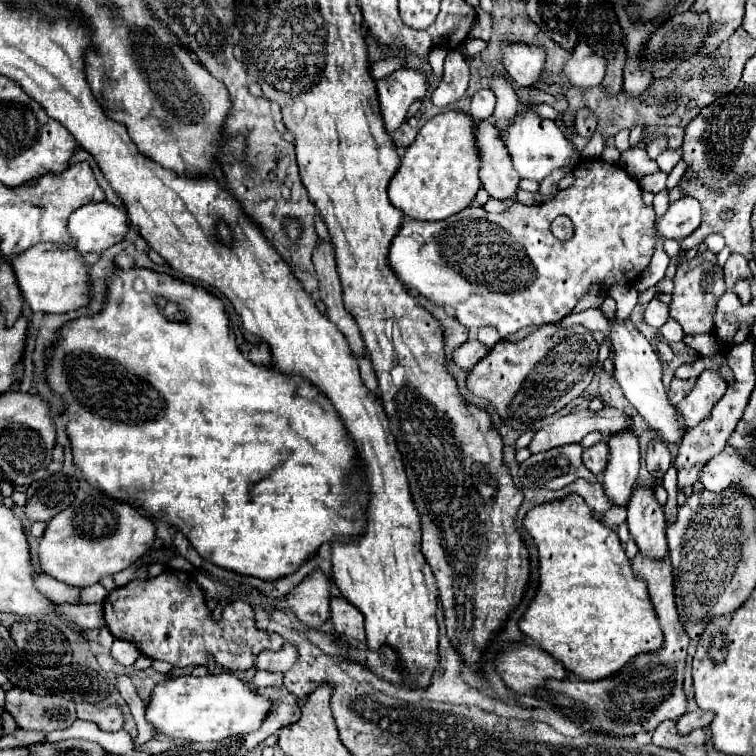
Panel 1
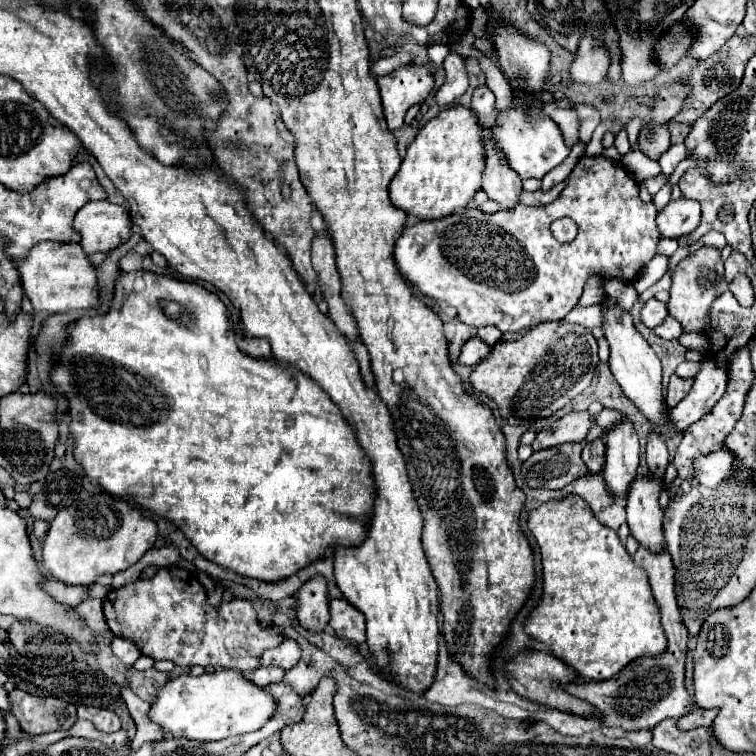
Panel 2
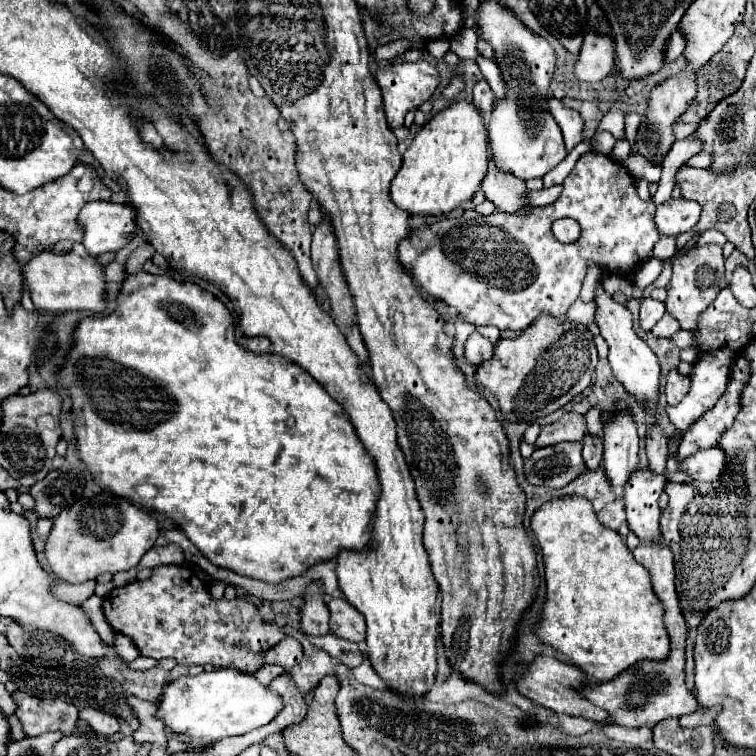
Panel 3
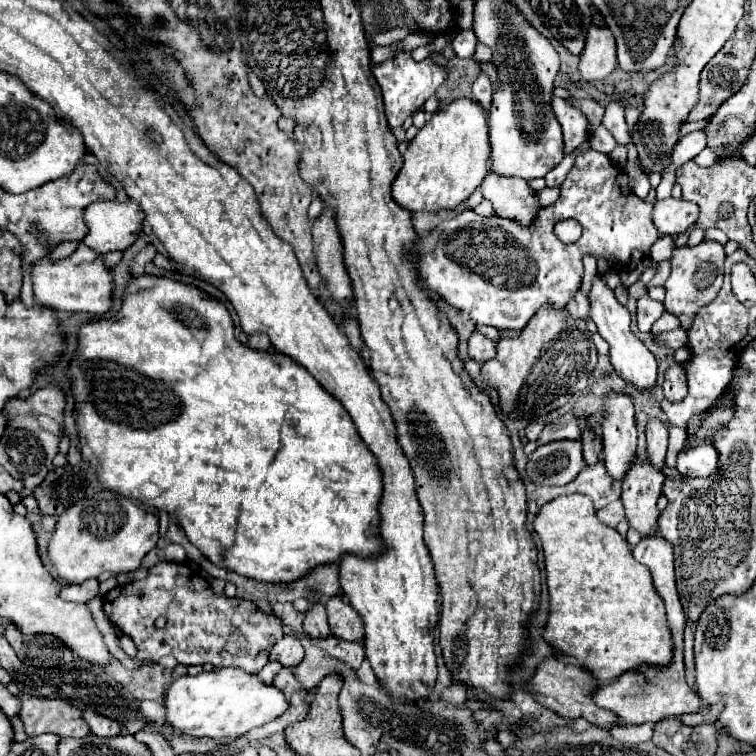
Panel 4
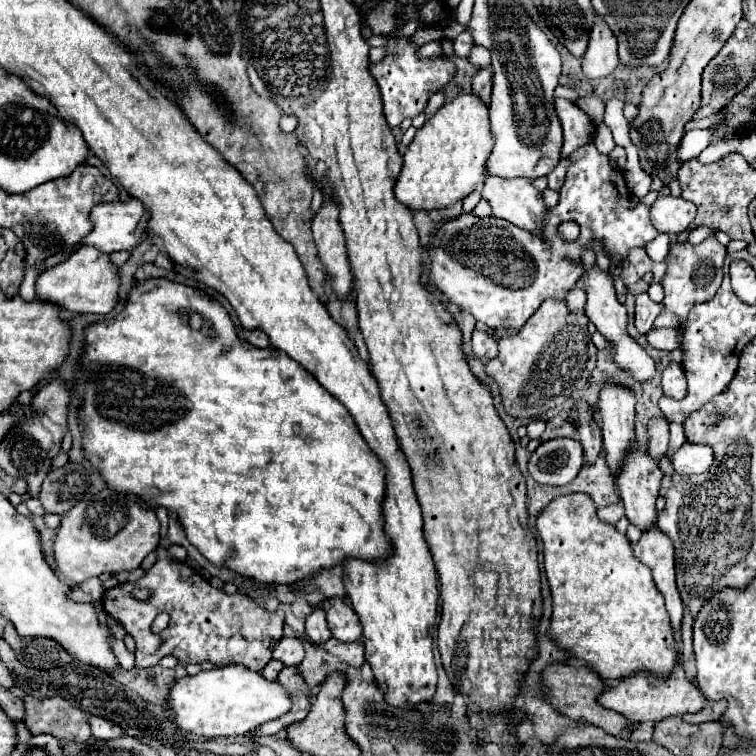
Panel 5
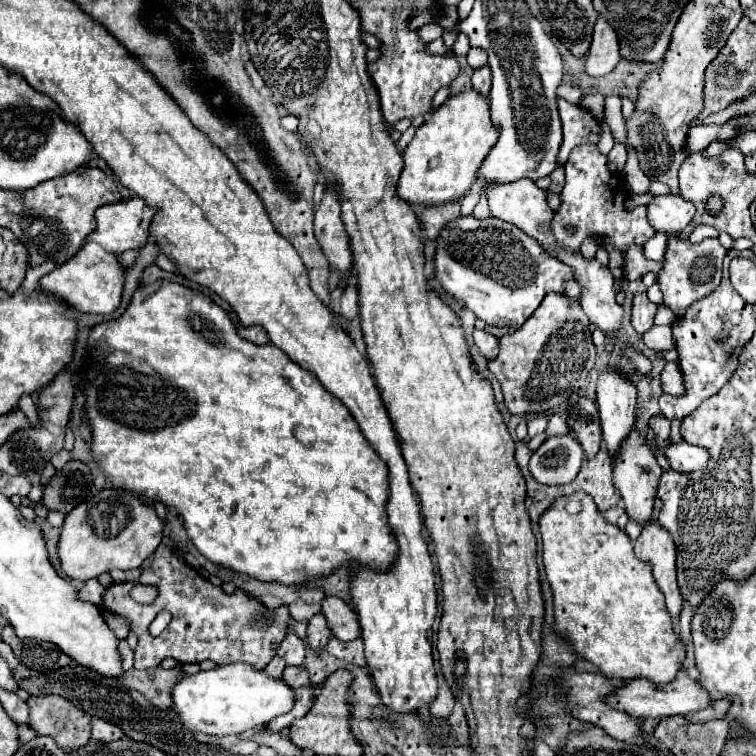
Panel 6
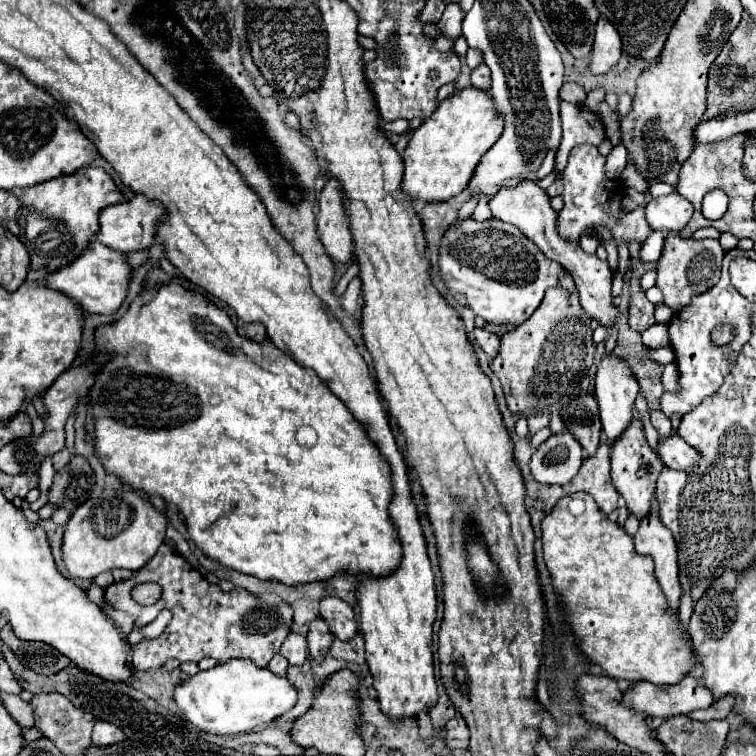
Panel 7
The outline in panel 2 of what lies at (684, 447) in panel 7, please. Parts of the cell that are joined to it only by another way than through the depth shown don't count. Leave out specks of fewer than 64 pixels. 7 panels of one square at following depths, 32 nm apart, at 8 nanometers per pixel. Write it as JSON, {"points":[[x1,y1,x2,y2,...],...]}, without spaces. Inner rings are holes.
{"points":[[724,448,724,450,716,450,692,460,692,470,694,470,696,482,708,488,716,488,734,474,736,470,734,464,736,464,734,454]]}

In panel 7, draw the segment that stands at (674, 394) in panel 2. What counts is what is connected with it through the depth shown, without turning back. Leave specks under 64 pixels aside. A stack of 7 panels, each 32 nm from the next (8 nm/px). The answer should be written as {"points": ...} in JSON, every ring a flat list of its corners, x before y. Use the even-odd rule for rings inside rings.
{"points":[[668,364,668,366,664,368,662,384,664,384,664,390,666,390,666,392,676,392,676,388,678,388,678,372,676,372,674,364]]}

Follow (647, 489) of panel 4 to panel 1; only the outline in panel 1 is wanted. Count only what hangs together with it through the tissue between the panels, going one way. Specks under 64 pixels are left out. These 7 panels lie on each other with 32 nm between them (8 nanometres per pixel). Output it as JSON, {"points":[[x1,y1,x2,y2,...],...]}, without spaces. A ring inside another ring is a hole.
{"points":[[638,484,632,490,632,500,628,500,628,528,636,540,640,552,650,558,668,556,668,544,664,540,664,510,654,496,654,486]]}

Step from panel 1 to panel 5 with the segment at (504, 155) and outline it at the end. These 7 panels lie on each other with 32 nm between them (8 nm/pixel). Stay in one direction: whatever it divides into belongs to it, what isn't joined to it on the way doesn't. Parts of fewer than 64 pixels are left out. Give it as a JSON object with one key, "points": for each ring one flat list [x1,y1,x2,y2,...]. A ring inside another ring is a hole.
{"points":[[526,178,516,180,486,180,482,196,492,206,492,216,512,222,528,232,542,232,542,222,548,212,542,192]]}

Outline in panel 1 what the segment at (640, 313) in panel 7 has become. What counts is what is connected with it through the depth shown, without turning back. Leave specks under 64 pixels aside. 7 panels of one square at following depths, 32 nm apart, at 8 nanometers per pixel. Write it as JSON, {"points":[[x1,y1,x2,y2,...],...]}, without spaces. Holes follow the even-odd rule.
{"points":[[652,298,644,310,644,322,648,326,654,326,654,328,660,328,664,322,668,320,668,306,662,304,660,300]]}

